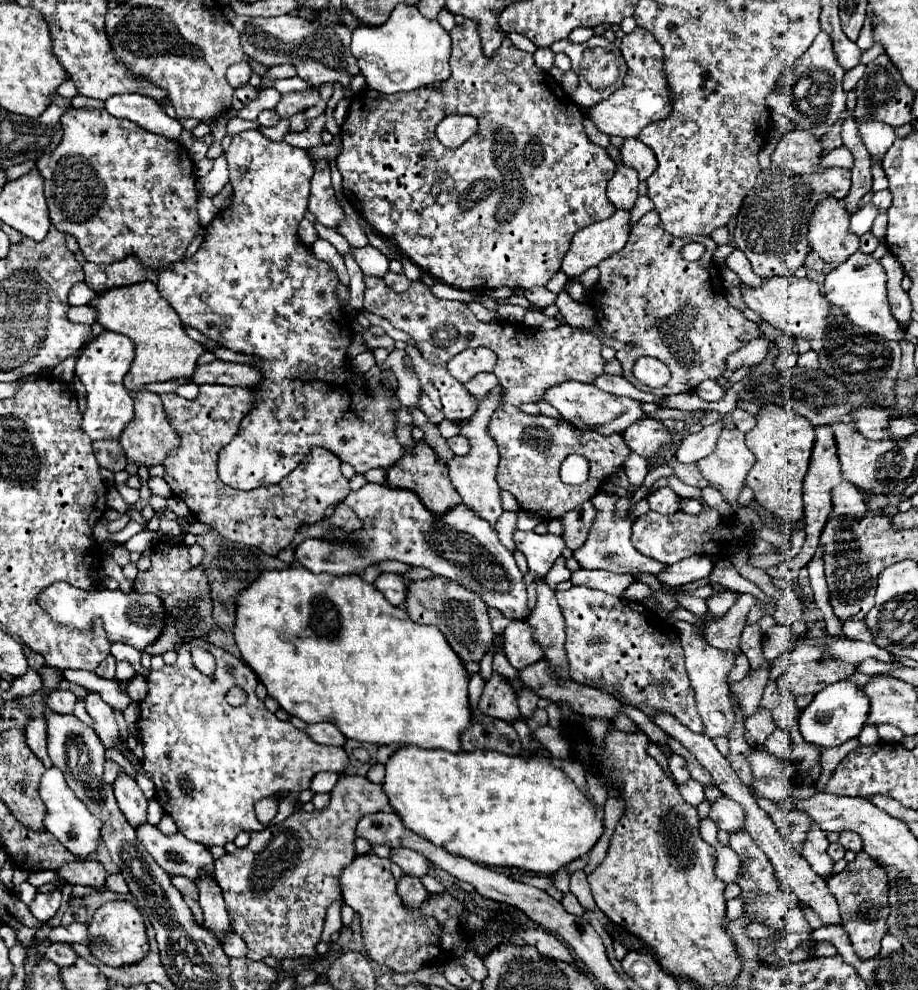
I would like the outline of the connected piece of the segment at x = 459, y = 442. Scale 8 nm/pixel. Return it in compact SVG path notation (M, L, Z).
M458 434L458 436L454 436L454 438L448 438L448 446L452 448L452 452L454 454L466 454L468 450L470 450L470 444L468 444L468 440L462 436L462 434Z

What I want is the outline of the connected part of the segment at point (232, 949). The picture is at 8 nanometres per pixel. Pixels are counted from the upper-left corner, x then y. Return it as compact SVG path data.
M232 932L222 934L222 948L230 958L244 958L246 956L246 944Z

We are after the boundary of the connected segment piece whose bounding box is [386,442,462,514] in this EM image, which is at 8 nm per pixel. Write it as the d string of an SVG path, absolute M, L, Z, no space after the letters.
M414 442L414 446L410 450L408 448L404 450L404 456L398 460L398 464L386 468L386 482L392 488L410 488L412 492L416 492L420 496L420 500L426 504L426 508L434 510L434 514L446 512L454 504L462 502L456 488L452 486L452 482L448 478L448 468L436 458L432 448L424 442Z

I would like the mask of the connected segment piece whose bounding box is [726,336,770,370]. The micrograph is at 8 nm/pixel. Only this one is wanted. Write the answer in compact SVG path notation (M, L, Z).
M756 338L752 342L748 342L746 346L738 348L736 352L732 352L728 358L726 358L726 368L728 370L738 370L742 366L756 366L764 360L766 352L768 352L768 338Z

